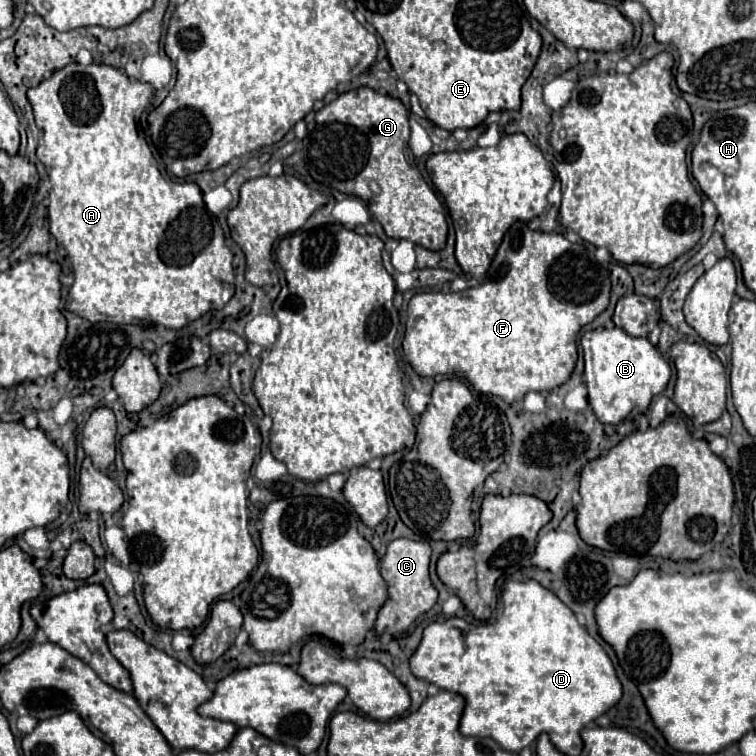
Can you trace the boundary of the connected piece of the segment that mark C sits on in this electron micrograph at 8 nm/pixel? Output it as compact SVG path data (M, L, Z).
M395 539L389 543L387 553L381 561L381 575L387 583L389 595L375 621L377 633L389 631L391 635L401 635L421 613L429 611L435 605L439 593L429 579L429 563L431 563L431 545L427 540Z

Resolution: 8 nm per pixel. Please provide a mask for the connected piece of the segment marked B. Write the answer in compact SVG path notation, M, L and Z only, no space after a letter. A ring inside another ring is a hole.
M619 327L583 333L581 347L585 355L583 381L587 385L589 405L601 423L617 425L635 407L641 411L647 409L651 399L659 395L671 379L671 367L659 349L645 337L629 337Z

